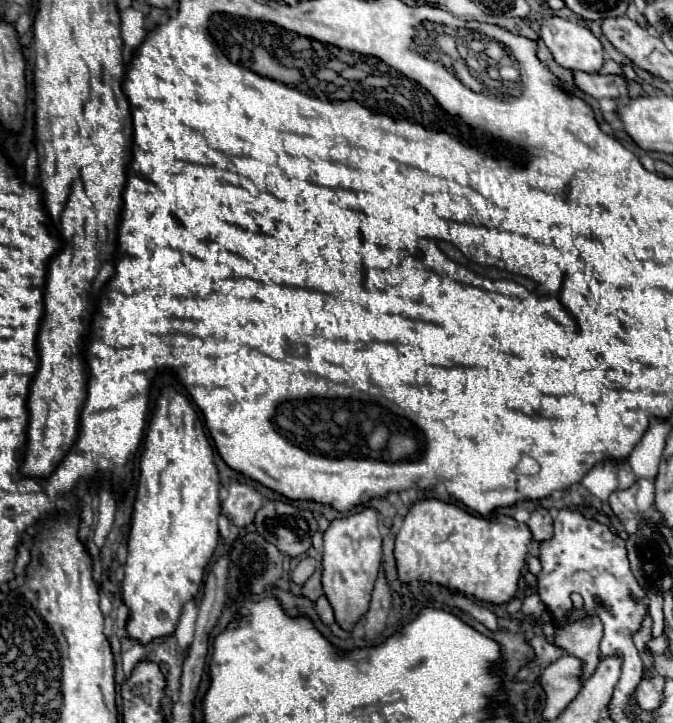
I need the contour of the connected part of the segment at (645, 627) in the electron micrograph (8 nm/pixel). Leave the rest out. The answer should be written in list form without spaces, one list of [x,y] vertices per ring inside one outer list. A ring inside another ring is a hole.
[[[645,614],[643,622],[641,622],[641,628],[633,635],[633,642],[643,661],[646,661],[646,654],[644,652],[645,645],[649,640],[653,640],[653,636],[651,636],[651,626],[653,626],[651,616]]]

